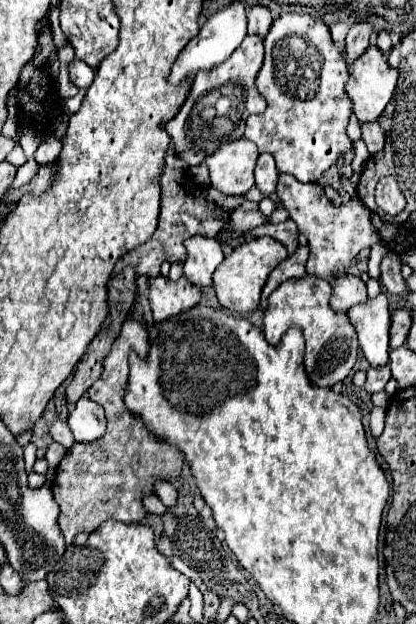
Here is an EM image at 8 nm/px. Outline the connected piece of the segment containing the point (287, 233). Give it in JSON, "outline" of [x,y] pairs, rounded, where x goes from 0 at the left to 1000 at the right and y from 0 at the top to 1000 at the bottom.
{"outline":[[[688,353],[678,359],[635,359],[630,378],[649,378],[649,381],[678,388],[688,394],[692,407],[707,407],[707,401],[716,397],[716,365],[707,362],[702,353]]]}

